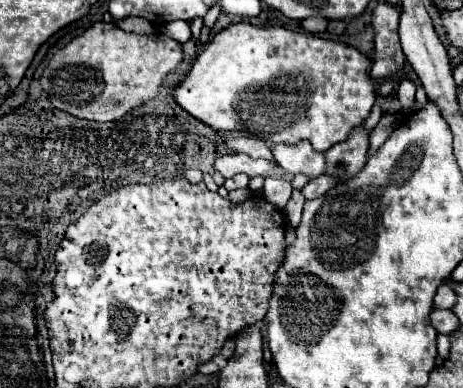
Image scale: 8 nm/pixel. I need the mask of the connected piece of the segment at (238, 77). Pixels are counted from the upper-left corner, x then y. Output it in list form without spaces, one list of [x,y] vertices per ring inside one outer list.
[[[231,24],[229,28],[219,32],[205,46],[205,50],[195,60],[191,72],[187,74],[187,78],[181,82],[181,86],[175,90],[173,96],[179,102],[179,106],[183,106],[183,110],[187,110],[191,116],[199,118],[201,122],[209,124],[215,130],[243,130],[243,132],[247,132],[251,136],[259,136],[259,138],[265,138],[269,142],[287,142],[287,144],[295,144],[299,140],[309,140],[315,150],[325,152],[333,144],[347,140],[351,128],[359,126],[369,116],[369,112],[373,108],[373,102],[375,102],[375,86],[373,86],[371,76],[369,76],[369,68],[371,68],[371,60],[367,56],[363,56],[357,48],[345,46],[341,42],[309,36],[307,32],[291,32],[291,30],[275,28],[275,26],[271,26],[271,28],[259,28],[259,26],[253,26],[253,24]]]

